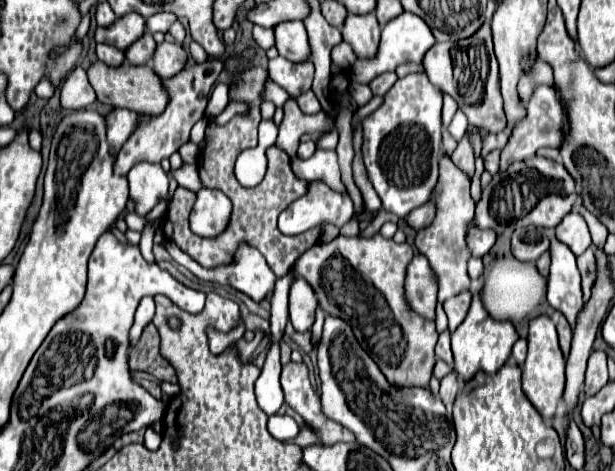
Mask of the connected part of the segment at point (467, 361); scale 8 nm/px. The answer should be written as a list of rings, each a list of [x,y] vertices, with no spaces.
[[[481,290],[473,292],[471,308],[463,324],[451,334],[451,348],[455,356],[455,372],[463,382],[471,380],[477,370],[495,374],[511,356],[511,346],[517,342],[517,332],[511,320],[493,320],[485,306],[481,304]]]

